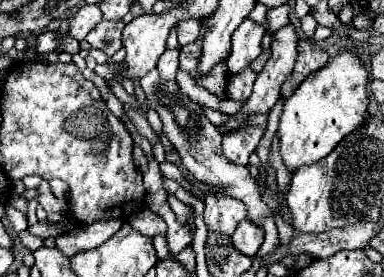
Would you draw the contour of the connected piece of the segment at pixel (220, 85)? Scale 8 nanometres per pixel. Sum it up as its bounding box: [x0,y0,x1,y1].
[197,63,227,99]

